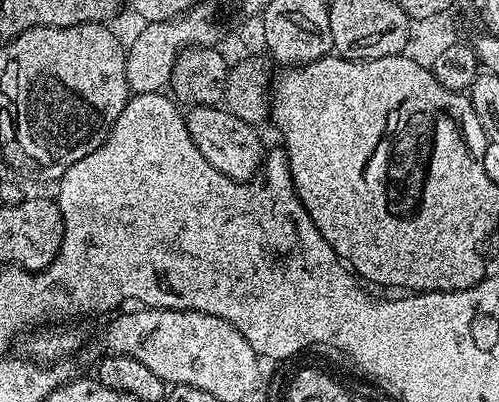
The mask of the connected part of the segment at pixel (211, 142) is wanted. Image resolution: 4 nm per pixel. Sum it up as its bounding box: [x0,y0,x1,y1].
[185,105,264,181]

